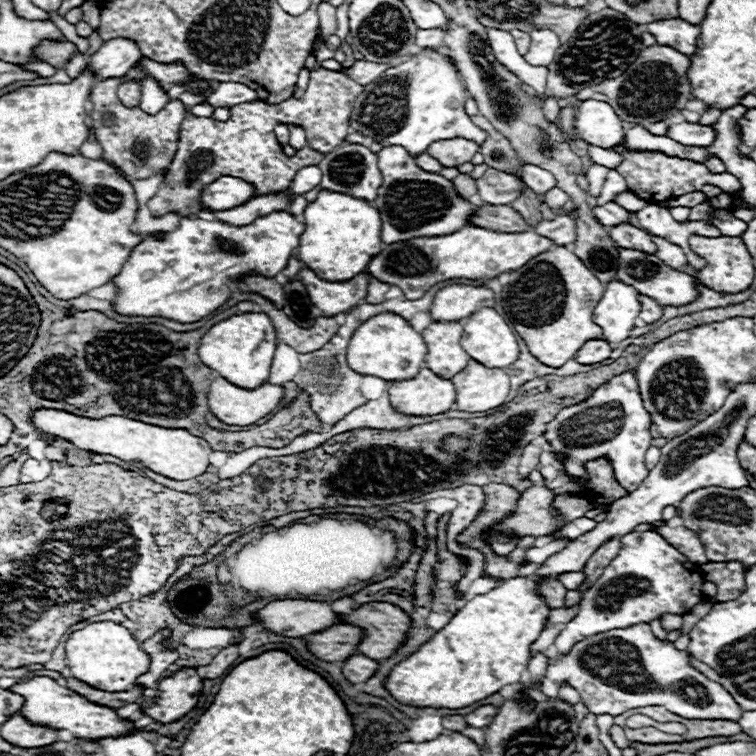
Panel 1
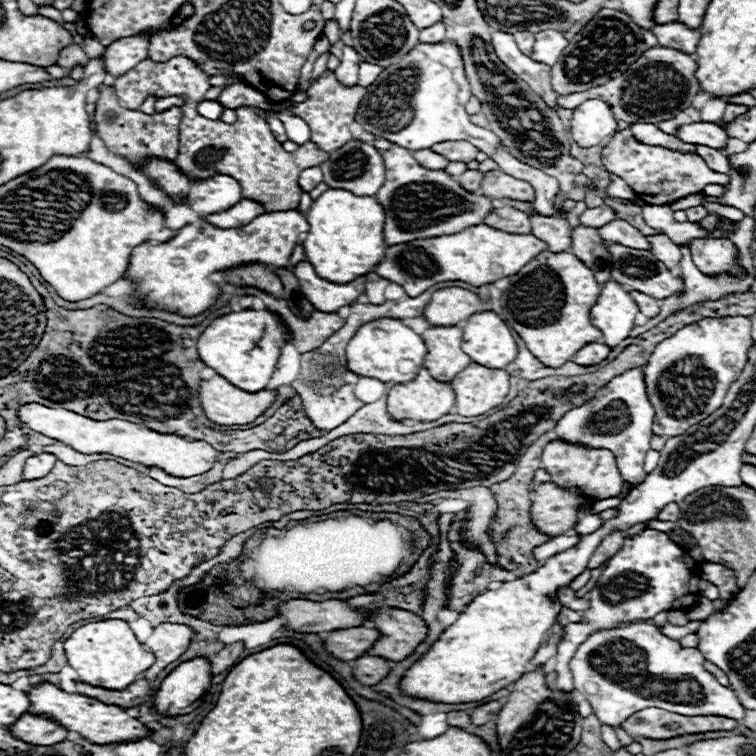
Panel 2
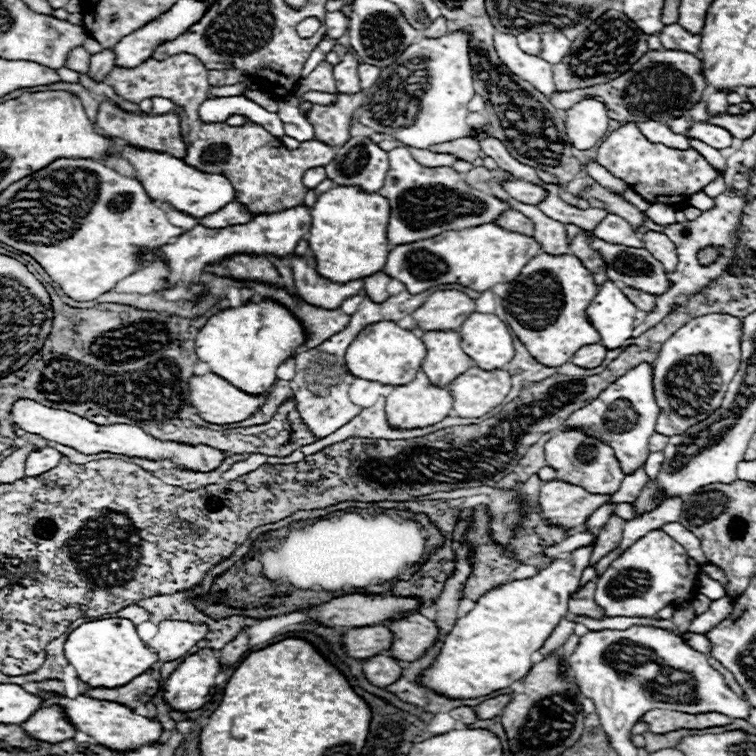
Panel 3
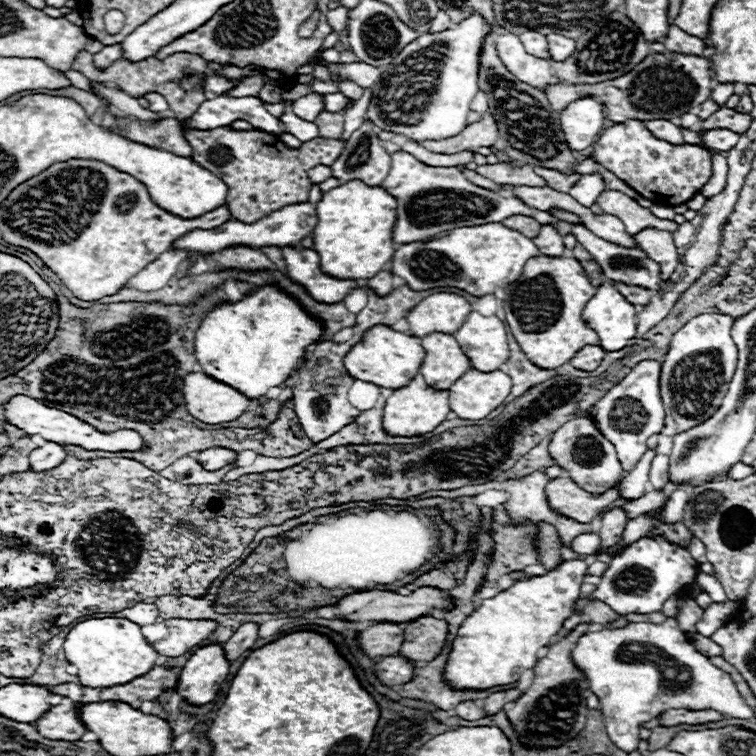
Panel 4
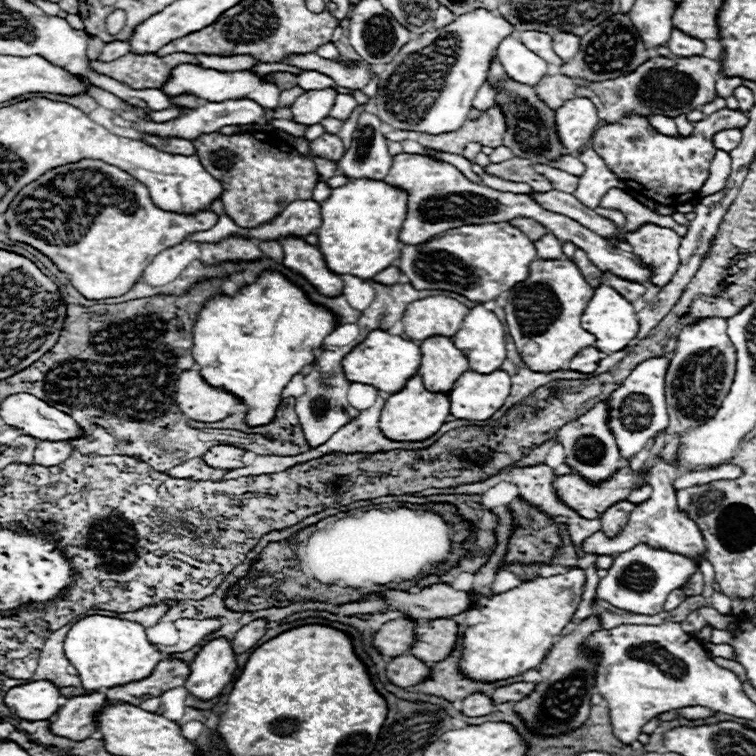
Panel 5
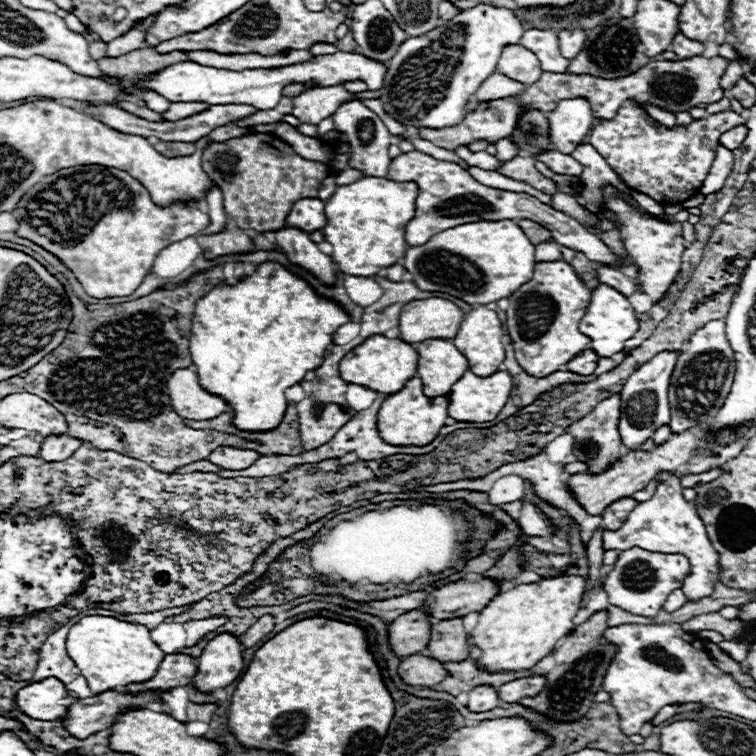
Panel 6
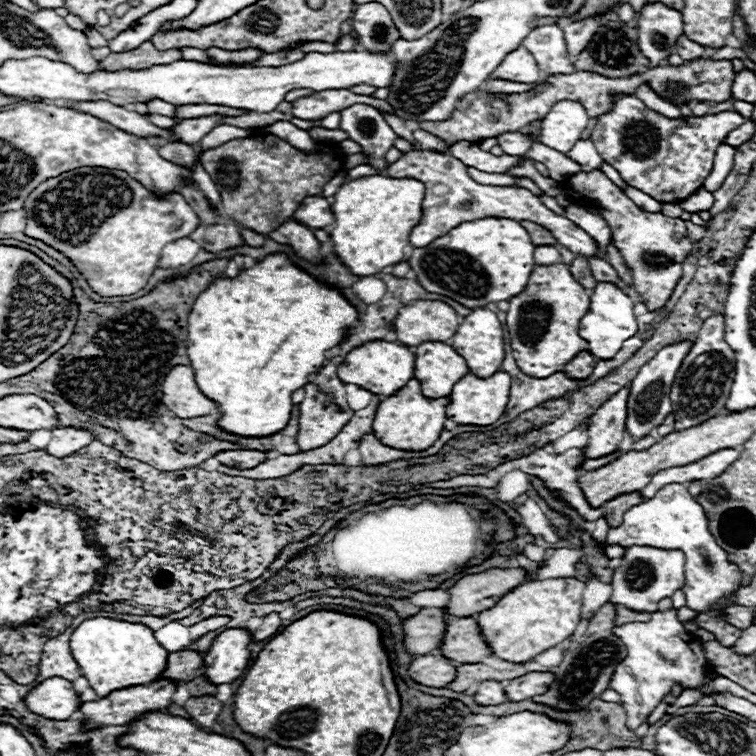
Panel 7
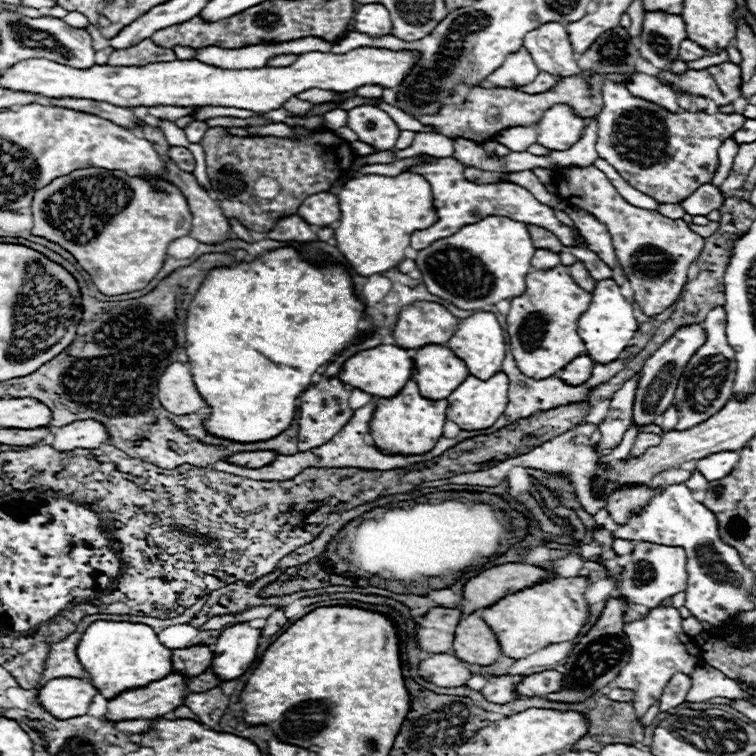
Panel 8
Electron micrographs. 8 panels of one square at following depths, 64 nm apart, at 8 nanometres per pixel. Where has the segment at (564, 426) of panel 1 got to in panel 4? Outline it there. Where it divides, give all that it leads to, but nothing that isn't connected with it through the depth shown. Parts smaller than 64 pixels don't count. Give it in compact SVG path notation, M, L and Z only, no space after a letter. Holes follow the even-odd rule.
M644 360L636 364L622 382L618 382L612 390L608 390L606 396L588 410L596 416L600 432L608 436L608 440L612 440L612 444L616 446L620 464L626 472L630 472L642 458L642 454L648 450L646 440L652 434L662 432L664 404L660 398L660 372L662 364L658 360Z

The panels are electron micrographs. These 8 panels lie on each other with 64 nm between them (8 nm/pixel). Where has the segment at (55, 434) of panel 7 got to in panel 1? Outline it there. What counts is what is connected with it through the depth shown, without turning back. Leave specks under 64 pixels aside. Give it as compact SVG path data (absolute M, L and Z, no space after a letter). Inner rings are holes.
M28 458L20 470L20 482L38 482L38 480L44 480L48 474L50 474L50 468L52 468L52 462L50 460L34 460L34 458Z

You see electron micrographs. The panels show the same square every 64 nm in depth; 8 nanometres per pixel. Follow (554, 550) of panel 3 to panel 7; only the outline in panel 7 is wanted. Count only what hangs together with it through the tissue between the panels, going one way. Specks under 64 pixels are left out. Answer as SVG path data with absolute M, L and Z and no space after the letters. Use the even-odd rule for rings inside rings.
M666 484L664 488L660 488L656 492L654 498L644 500L642 504L630 508L624 514L624 522L618 528L610 528L608 536L606 536L608 544L624 544L626 548L638 544L638 546L654 546L654 548L680 548L686 554L686 584L682 588L682 592L686 594L686 606L696 610L698 614L706 614L706 616L722 616L724 608L716 608L710 610L712 604L716 604L720 598L726 598L730 594L734 594L740 586L742 586L742 572L738 568L738 564L728 560L728 552L724 552L724 548L720 548L712 536L712 532L708 530L708 516L704 512L704 508L690 496L688 488L684 484Z

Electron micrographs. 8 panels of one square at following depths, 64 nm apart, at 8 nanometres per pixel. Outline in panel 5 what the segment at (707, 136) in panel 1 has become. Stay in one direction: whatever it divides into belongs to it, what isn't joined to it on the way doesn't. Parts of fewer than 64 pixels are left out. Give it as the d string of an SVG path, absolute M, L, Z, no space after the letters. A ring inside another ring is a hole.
M734 128L734 130L724 130L724 132L718 132L714 136L714 144L716 148L724 150L724 152L730 152L732 148L736 148L742 140L742 130L740 128Z

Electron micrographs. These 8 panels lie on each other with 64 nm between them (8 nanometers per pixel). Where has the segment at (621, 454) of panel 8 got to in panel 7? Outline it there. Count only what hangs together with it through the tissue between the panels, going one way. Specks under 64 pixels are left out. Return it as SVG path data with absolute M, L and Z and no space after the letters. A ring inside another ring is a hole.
M616 451L615 453L602 457L600 459L599 458L598 459L587 459L582 463L580 468L584 470L590 470L590 471L595 470L617 459L618 457L620 457L620 455L621 455L621 452Z

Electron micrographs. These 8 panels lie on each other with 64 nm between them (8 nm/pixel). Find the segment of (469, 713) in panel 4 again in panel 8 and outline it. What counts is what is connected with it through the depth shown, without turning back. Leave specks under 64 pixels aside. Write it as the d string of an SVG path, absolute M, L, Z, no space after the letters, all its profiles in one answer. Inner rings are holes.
M504 674L504 676L494 676L486 682L486 686L482 688L482 694L486 700L494 702L494 704L508 704L512 700L516 700L516 686L524 680L524 676L520 674Z

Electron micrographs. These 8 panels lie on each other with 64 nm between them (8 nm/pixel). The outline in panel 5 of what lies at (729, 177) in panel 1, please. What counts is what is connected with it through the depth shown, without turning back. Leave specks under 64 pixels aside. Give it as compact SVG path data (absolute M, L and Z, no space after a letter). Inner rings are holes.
M718 110L708 118L694 124L692 136L664 136L656 132L646 116L626 114L618 122L600 126L592 136L592 148L604 158L606 166L626 182L628 188L644 194L646 198L664 204L678 206L698 196L702 184L710 174L712 162L712 136L725 129L744 128L748 118L738 110Z

